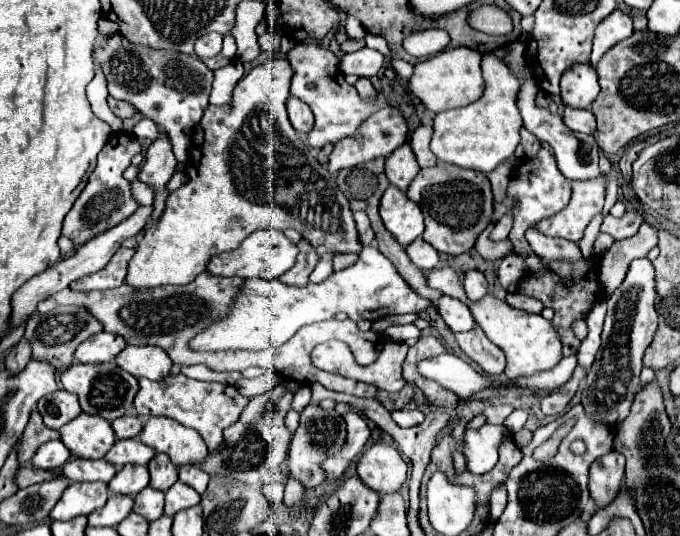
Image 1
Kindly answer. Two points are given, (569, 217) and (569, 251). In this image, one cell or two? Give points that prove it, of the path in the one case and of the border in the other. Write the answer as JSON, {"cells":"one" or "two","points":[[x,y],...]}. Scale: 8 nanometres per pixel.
{"cells":"two","points":[[537,225],[538,230],[541,230],[542,234],[545,234],[546,236],[565,238],[566,240],[571,240],[578,243]]}

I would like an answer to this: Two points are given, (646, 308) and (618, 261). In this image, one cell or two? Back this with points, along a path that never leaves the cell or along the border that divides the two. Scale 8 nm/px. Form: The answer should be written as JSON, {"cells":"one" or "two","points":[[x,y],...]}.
{"cells":"two","points":[[606,299],[610,299],[612,292],[622,284],[630,264],[638,258],[646,257]]}

